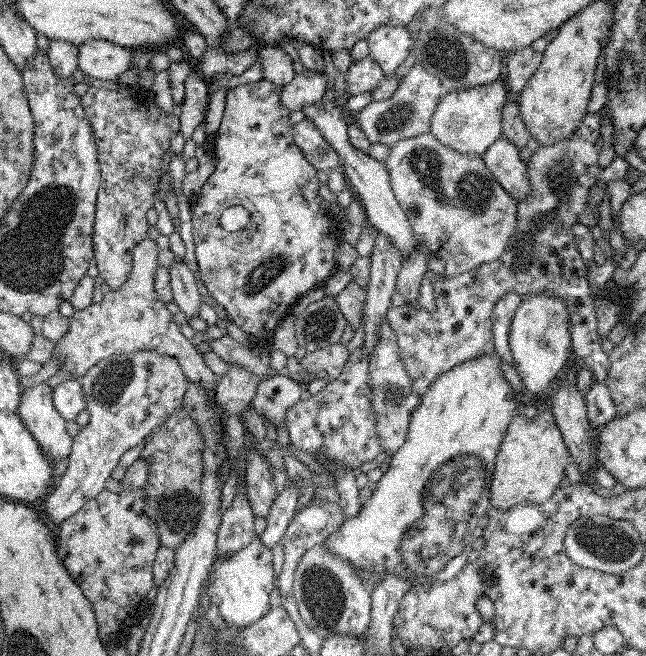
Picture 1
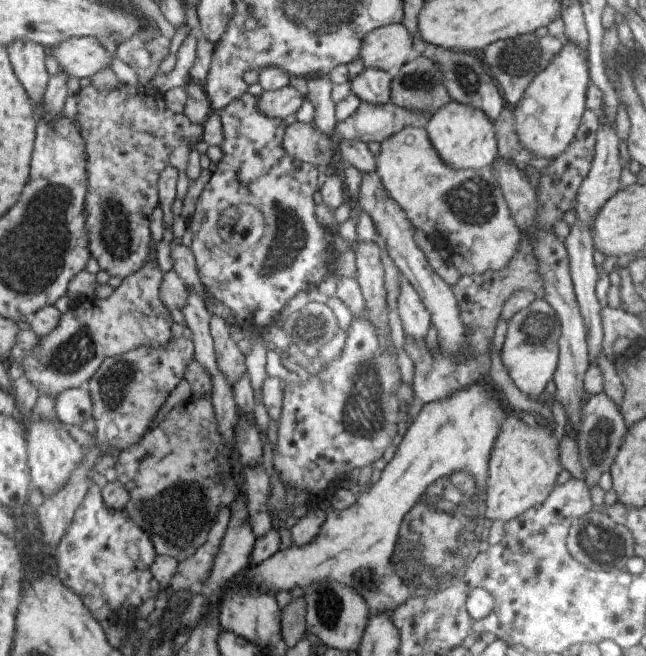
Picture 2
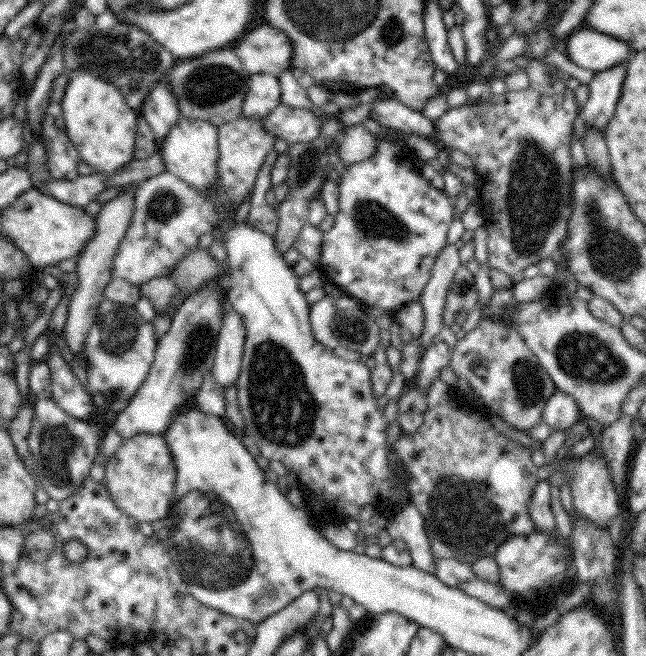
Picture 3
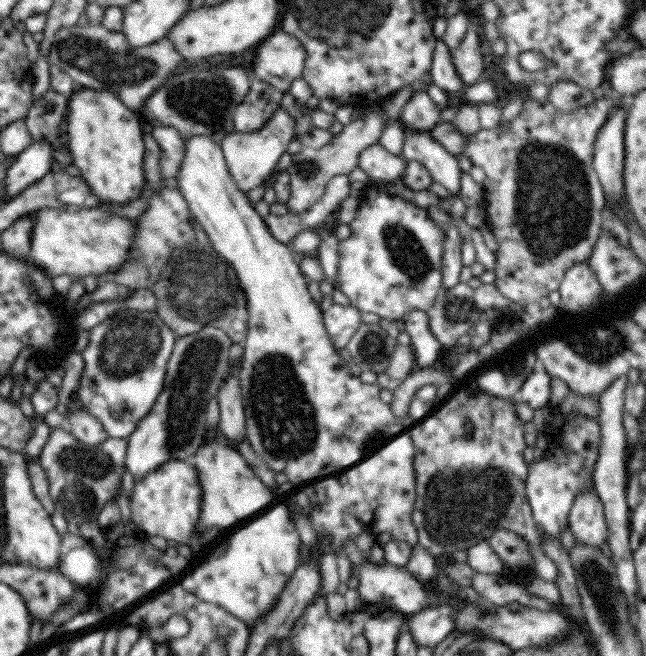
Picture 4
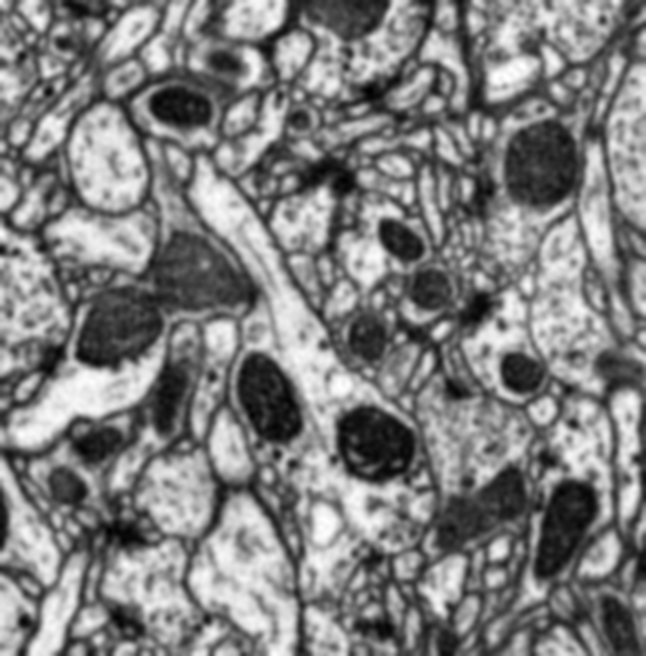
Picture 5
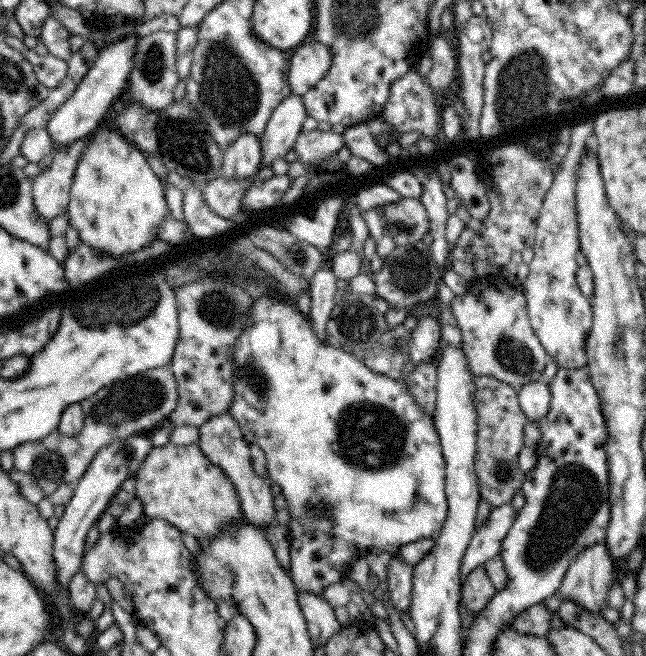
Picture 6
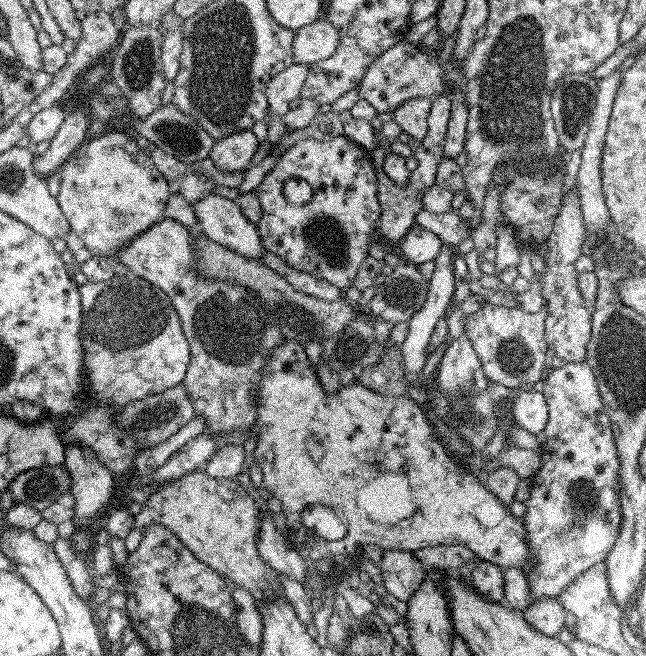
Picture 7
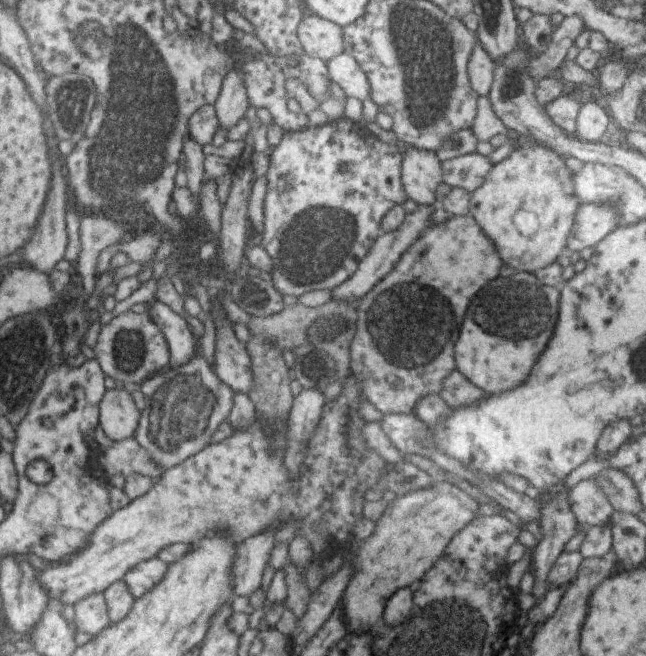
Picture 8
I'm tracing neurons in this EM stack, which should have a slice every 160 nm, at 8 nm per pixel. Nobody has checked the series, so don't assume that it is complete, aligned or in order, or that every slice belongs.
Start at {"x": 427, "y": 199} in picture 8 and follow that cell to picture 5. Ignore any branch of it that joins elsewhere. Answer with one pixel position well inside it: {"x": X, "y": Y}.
{"x": 240, "y": 114}

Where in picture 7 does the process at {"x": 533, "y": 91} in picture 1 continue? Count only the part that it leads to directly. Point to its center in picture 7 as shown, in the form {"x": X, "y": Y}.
{"x": 110, "y": 190}

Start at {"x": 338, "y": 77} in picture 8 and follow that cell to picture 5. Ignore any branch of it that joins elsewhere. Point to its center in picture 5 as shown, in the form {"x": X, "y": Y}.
{"x": 234, "y": 158}

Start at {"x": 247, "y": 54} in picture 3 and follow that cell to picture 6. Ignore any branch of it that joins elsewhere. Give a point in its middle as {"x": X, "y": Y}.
{"x": 306, "y": 66}

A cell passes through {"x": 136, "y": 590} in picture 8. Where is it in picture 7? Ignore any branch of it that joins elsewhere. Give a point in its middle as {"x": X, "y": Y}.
{"x": 487, "y": 580}

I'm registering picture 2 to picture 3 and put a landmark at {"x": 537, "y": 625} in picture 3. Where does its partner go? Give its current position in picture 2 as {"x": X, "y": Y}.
{"x": 108, "y": 625}

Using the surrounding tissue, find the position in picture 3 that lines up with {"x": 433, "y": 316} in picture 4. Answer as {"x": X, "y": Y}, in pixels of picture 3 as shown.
{"x": 422, "y": 298}

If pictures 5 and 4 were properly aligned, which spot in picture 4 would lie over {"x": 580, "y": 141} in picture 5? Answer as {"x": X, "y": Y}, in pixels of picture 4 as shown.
{"x": 595, "y": 165}

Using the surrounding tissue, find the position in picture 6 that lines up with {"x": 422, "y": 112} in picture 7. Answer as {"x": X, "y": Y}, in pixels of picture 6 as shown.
{"x": 429, "y": 135}

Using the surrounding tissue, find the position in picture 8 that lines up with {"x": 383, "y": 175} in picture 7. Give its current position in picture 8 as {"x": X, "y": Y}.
{"x": 262, "y": 175}

